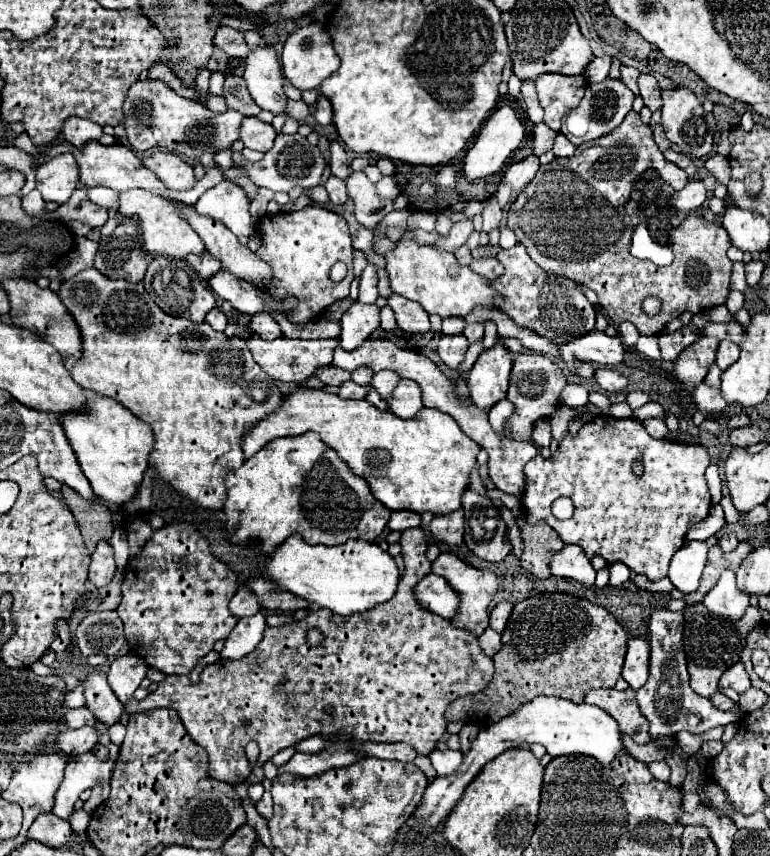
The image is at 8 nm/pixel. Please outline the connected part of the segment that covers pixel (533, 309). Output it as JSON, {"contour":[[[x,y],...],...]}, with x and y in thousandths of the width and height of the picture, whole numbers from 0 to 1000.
{"contour":[[[675,283],[662,292],[649,292],[644,301],[652,306],[655,320],[642,329],[636,329],[636,334],[644,339],[642,355],[647,357],[647,362],[657,364],[670,381],[686,383],[712,395],[722,404],[771,386],[774,364],[764,353],[764,348],[758,346],[756,336],[748,334],[748,329],[732,322],[717,322],[706,318],[686,299],[683,290]]]}

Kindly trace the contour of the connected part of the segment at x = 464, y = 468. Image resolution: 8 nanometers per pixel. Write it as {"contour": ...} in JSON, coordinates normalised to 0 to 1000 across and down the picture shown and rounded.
{"contour":[[[384,453],[382,458],[371,460],[366,465],[366,472],[353,484],[335,491],[327,502],[314,512],[314,528],[319,535],[330,533],[340,521],[345,521],[351,514],[361,509],[387,509],[395,505],[413,505],[418,516],[436,526],[442,537],[452,542],[452,547],[473,558],[481,568],[481,575],[491,586],[496,586],[506,596],[538,596],[543,600],[561,598],[561,600],[584,600],[595,593],[600,593],[600,572],[608,568],[608,554],[618,542],[621,519],[610,514],[597,498],[592,495],[584,484],[577,484],[571,479],[548,477],[543,484],[532,491],[522,491],[514,484],[494,481],[475,467],[455,467],[442,465],[436,460],[429,460],[423,456],[405,456],[405,453]]]}

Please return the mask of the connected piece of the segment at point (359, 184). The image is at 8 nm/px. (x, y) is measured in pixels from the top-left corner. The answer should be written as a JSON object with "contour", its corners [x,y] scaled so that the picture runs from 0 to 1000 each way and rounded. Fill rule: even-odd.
{"contour":[[[460,201],[452,210],[452,224],[460,234],[460,250],[468,264],[486,266],[501,250],[512,245],[512,234],[499,231],[499,238],[494,238],[494,229],[488,227],[488,217],[475,208],[473,201]]]}

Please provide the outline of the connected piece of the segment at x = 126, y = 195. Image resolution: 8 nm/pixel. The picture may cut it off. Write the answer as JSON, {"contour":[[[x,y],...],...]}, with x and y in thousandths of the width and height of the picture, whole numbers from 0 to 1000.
{"contour":[[[187,222],[156,224],[153,231],[156,231],[153,248],[158,252],[174,255],[179,259],[190,294],[213,297],[213,299],[231,301],[231,304],[244,297],[257,297],[257,294],[262,297],[265,294],[265,287],[262,287],[262,280],[257,278],[257,273],[252,273],[252,269],[247,269],[247,264],[242,264],[242,259],[236,259],[236,255],[231,255],[231,245],[226,245],[226,241],[221,241],[221,236],[210,236],[210,231],[205,231],[203,227],[187,224]]]}

